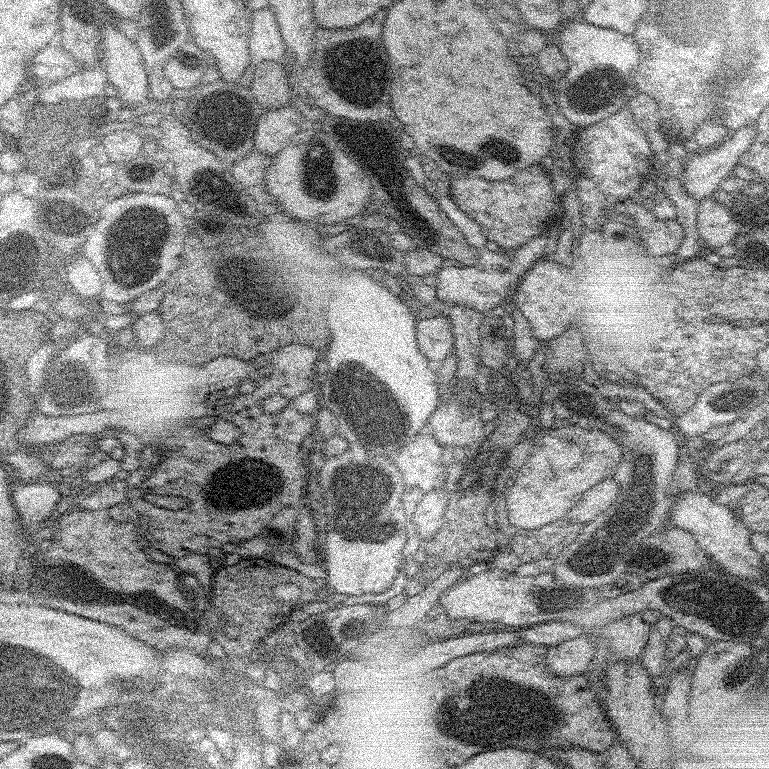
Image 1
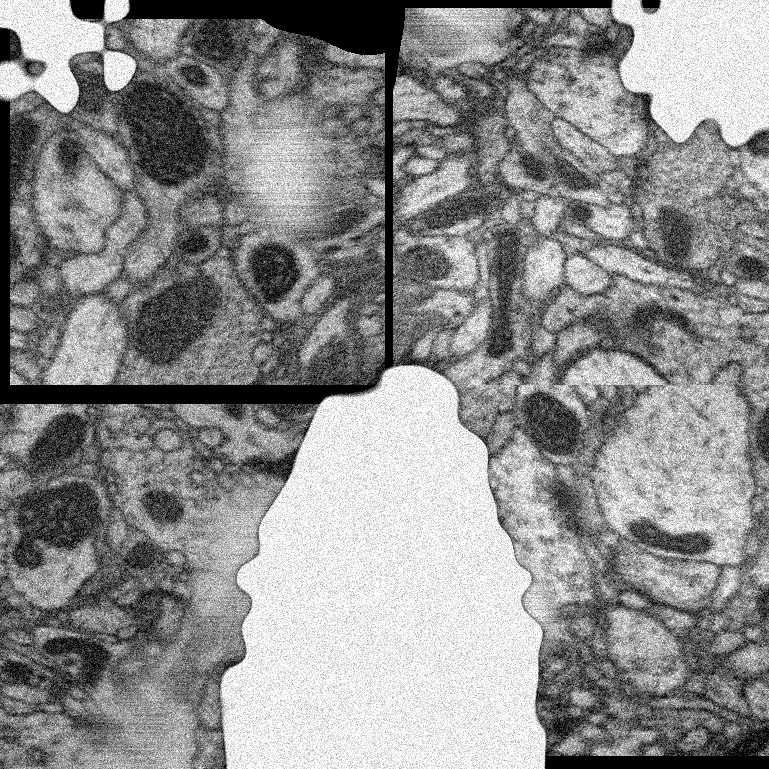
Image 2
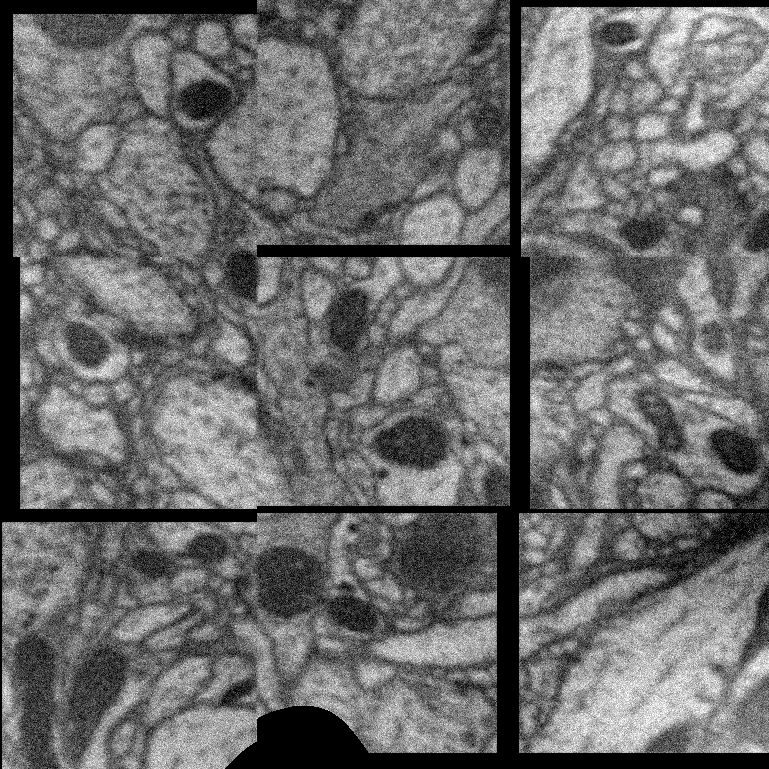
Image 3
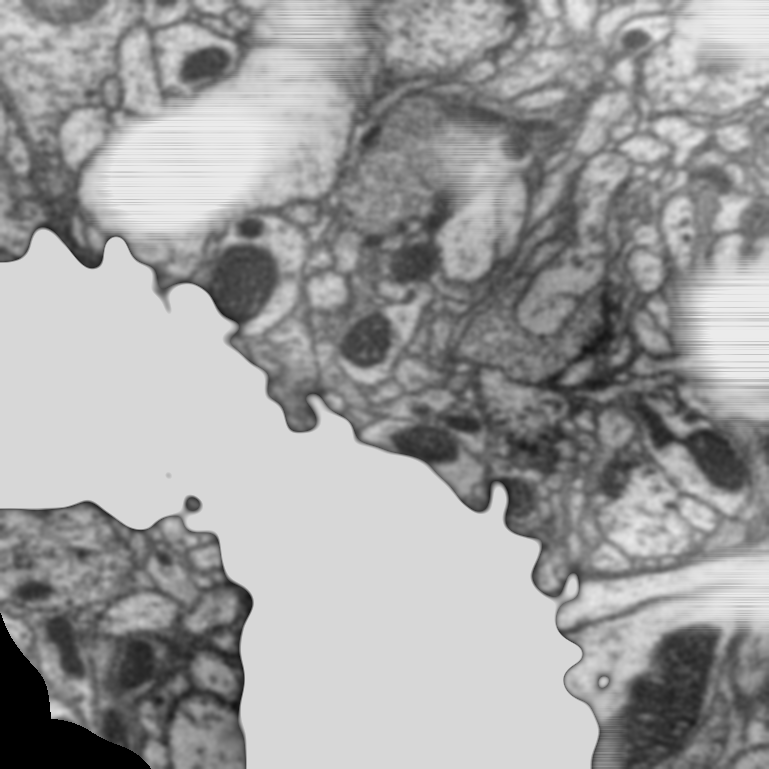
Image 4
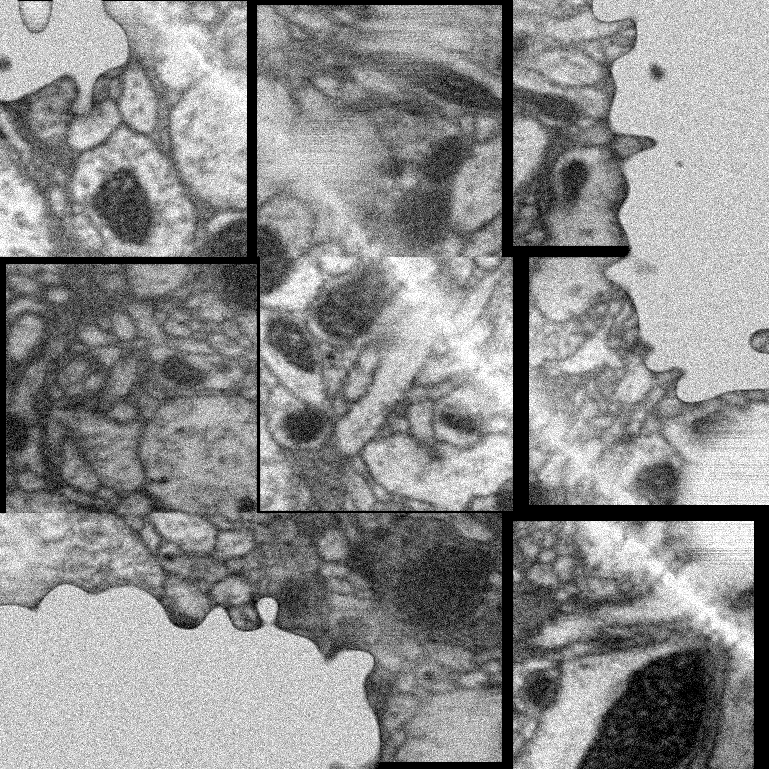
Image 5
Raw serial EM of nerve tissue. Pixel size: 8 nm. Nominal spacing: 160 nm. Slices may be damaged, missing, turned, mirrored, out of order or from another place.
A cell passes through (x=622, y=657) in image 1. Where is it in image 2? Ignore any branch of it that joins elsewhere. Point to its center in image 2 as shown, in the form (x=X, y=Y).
(x=550, y=209)

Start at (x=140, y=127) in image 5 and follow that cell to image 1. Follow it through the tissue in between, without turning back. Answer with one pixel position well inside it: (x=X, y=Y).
(x=619, y=0)

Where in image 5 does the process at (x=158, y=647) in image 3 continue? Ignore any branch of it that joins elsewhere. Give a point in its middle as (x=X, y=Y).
(x=235, y=590)

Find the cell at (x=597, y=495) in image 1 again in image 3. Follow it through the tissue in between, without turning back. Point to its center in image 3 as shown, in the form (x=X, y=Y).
(x=196, y=544)

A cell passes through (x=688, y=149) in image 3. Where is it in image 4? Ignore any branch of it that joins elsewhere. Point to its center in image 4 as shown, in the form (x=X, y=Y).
(x=643, y=148)

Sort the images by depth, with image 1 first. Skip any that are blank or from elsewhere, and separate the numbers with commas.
1, 2, 3, 4, 5

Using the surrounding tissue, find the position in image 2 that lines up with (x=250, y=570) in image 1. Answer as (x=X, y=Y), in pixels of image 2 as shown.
(x=165, y=597)

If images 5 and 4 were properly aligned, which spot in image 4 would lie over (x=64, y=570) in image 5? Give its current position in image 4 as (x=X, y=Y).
(x=50, y=551)

